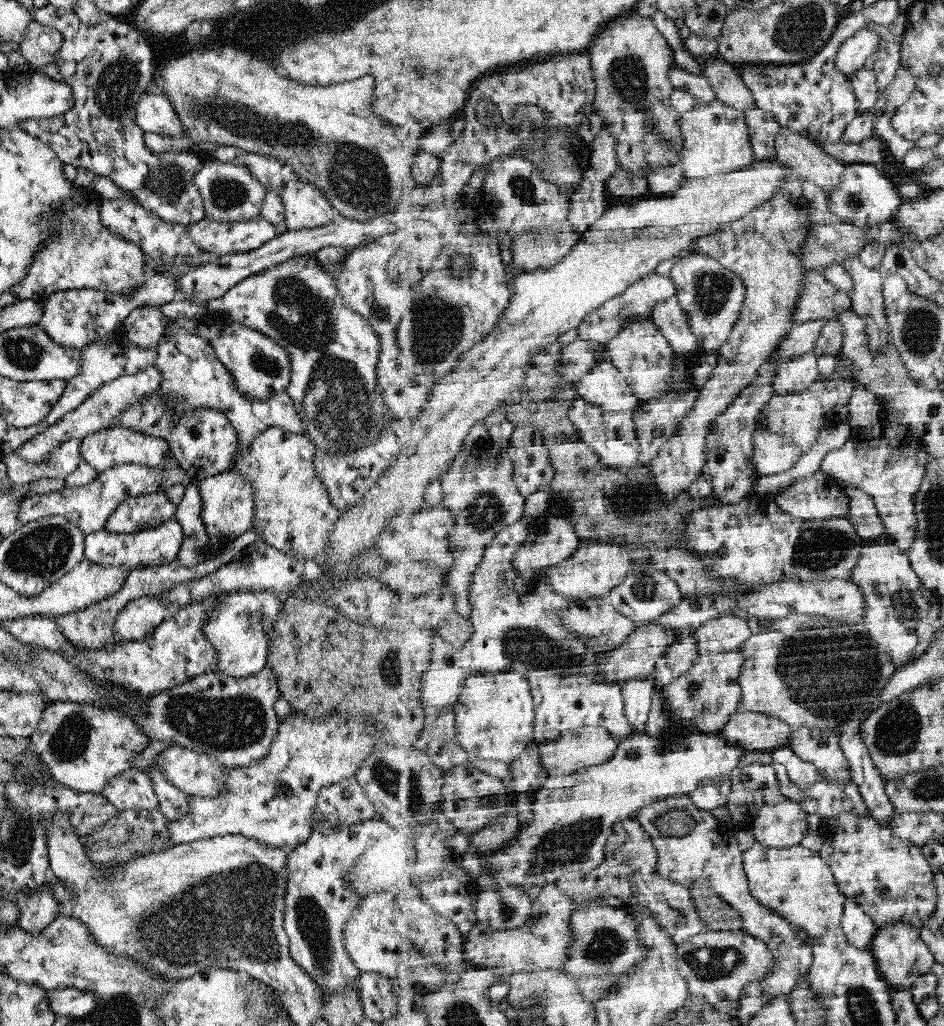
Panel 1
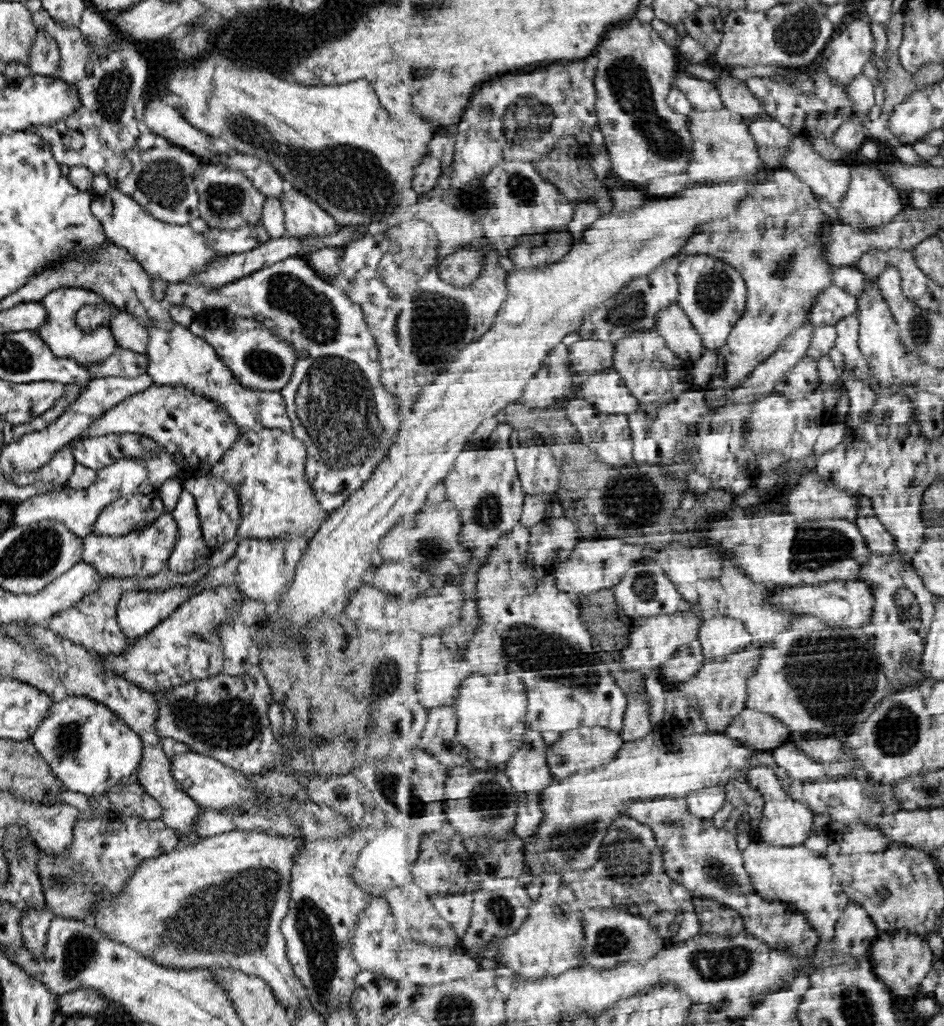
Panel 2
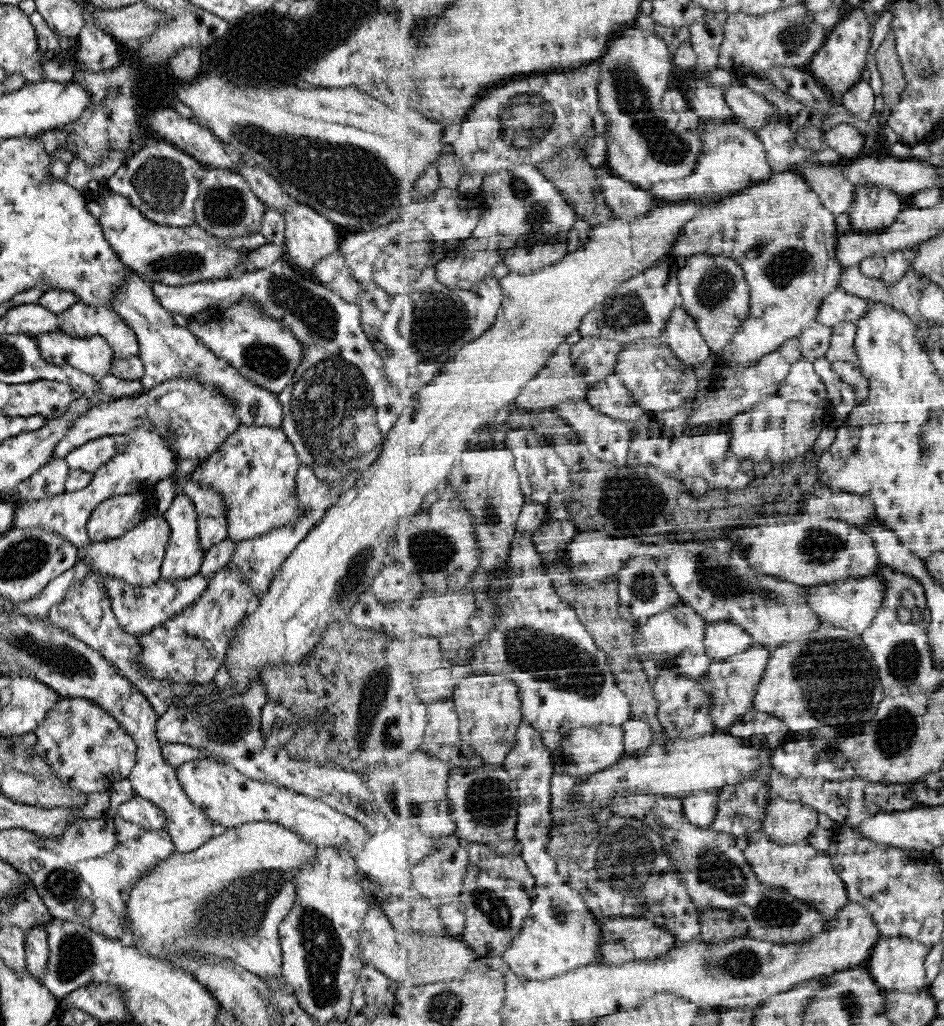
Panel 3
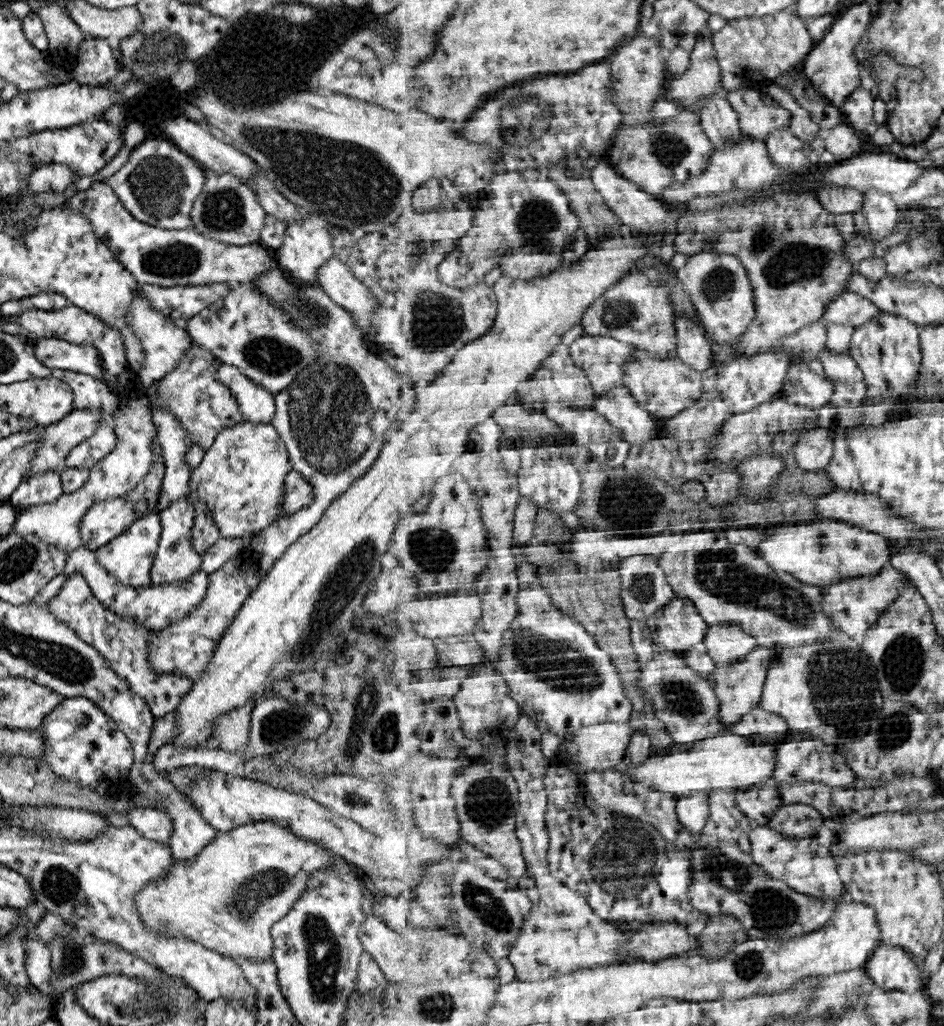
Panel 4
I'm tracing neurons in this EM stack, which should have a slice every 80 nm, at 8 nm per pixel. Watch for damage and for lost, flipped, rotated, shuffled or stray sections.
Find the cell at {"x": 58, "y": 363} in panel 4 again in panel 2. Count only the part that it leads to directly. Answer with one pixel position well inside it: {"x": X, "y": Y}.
{"x": 67, "y": 341}

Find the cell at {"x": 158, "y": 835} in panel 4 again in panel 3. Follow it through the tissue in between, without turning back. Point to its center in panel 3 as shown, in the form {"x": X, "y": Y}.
{"x": 138, "y": 811}

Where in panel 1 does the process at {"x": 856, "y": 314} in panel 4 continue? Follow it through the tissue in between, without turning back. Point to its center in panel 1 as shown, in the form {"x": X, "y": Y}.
{"x": 821, "y": 300}

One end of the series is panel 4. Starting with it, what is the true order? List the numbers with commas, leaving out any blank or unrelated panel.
4, 3, 2, 1

